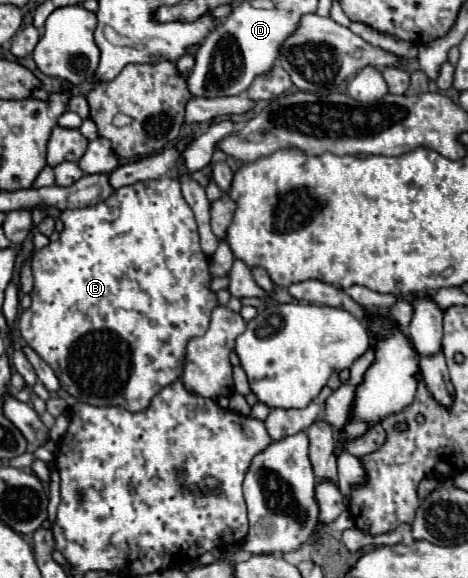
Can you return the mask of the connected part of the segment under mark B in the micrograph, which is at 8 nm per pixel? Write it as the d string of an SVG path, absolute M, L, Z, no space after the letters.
M160 177L152 181L140 181L134 185L126 185L116 189L114 197L108 197L102 201L102 205L92 205L90 209L66 209L66 213L60 215L64 229L58 237L58 241L48 243L46 247L38 249L32 257L32 273L34 273L34 289L30 293L32 305L22 311L18 317L18 329L24 337L26 345L30 345L58 375L60 373L60 387L76 397L82 403L96 405L96 407L108 407L108 405L120 405L132 413L148 409L152 397L160 393L166 385L174 383L184 373L184 357L186 357L186 345L194 337L202 337L210 323L210 313L214 307L218 307L216 293L210 289L210 273L208 273L208 257L200 249L198 229L194 221L194 213L184 201L180 193L180 181L176 177Z

